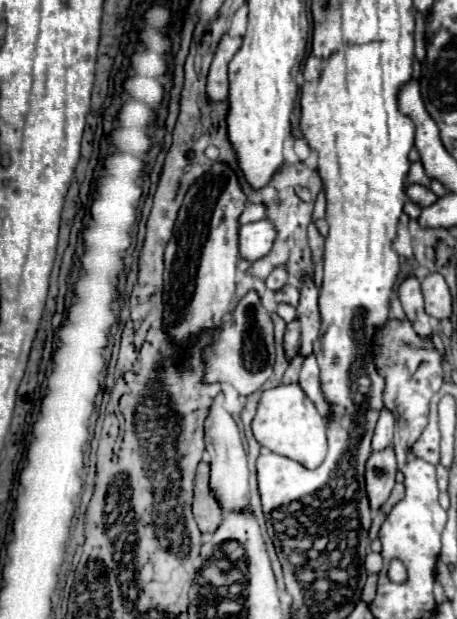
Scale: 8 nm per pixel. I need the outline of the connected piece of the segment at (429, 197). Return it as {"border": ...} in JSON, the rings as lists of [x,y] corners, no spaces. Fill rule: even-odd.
{"border":[[[408,185],[408,187],[406,187],[406,195],[408,195],[414,203],[418,203],[420,207],[428,207],[428,205],[436,203],[436,199],[438,199],[428,187],[422,187],[422,185]]]}

